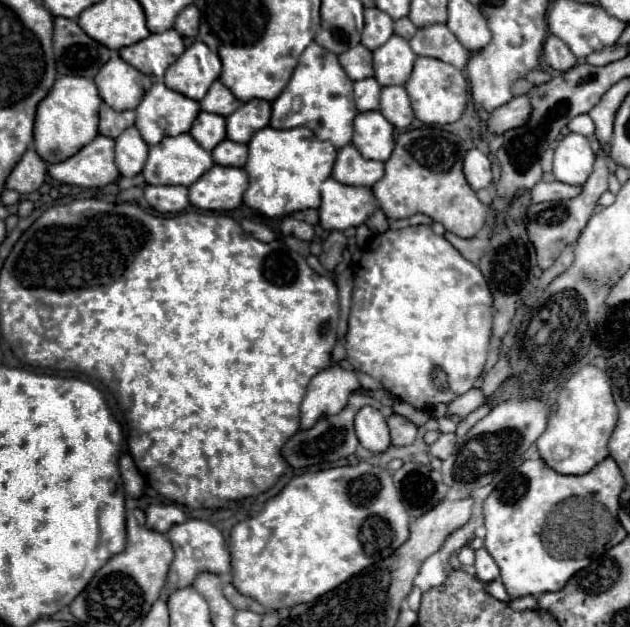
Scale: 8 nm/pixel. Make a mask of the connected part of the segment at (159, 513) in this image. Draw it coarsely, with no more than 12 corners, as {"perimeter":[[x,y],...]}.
{"perimeter":[[150,506],[146,528],[166,532],[186,520],[182,508]]}

